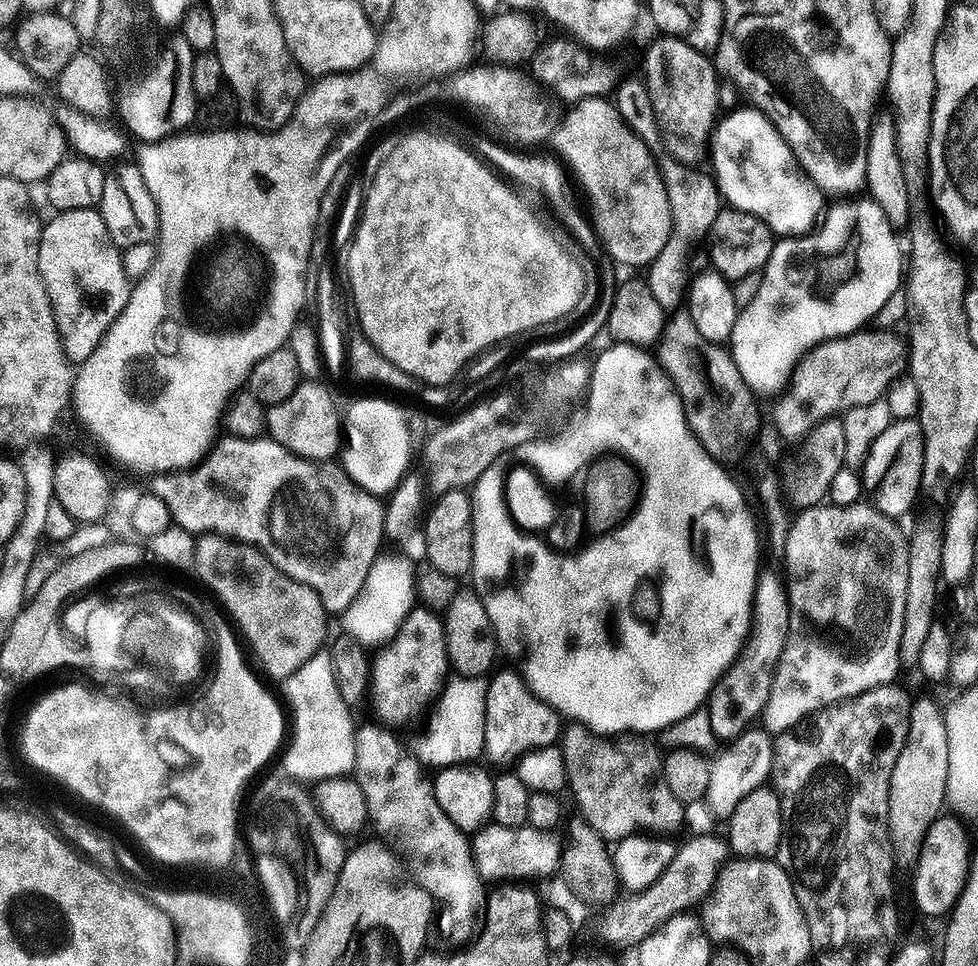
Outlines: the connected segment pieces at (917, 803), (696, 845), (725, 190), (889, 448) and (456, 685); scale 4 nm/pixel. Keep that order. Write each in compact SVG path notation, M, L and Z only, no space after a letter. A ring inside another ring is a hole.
M930 697L913 699L910 710L910 726L906 734L906 742L902 746L902 754L898 754L898 762L894 766L894 774L890 774L890 802L888 803L888 833L892 843L892 858L897 869L911 869L922 850L922 842L926 838L926 830L945 811L946 782L948 781L948 739L946 738L946 722L944 708L936 705Z
M702 834L677 847L674 858L659 875L659 878L641 892L618 898L615 903L607 905L600 920L600 934L610 944L616 946L637 947L658 926L665 924L669 918L681 915L700 903L712 891L713 882L723 867L728 856L727 843L720 839Z
M743 106L737 112L732 112L728 117L721 119L712 131L710 141L710 171L720 187L720 195L731 207L754 214L777 237L803 236L811 233L817 227L822 213L825 211L825 193L821 192L817 184L800 168L794 158L788 143L778 134L778 130L767 118L751 106Z
M919 419L893 420L874 446L862 469L862 479L867 499L873 508L893 518L901 518L912 508L924 484L924 435Z
M461 676L445 683L444 691L431 709L428 733L414 747L414 755L421 764L439 770L481 759L484 751L487 690L488 680L479 676Z

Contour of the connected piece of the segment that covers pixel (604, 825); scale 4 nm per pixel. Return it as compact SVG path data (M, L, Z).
M575 722L561 735L567 785L580 807L579 815L606 842L622 841L637 835L638 830L672 834L668 832L676 832L684 824L685 805L674 798L666 784L661 749L651 740L641 733L607 736Z

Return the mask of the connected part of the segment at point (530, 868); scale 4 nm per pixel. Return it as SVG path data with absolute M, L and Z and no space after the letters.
M489 822L470 840L478 874L486 882L532 882L528 880L552 876L555 872L557 875L561 867L562 844L554 837L552 832L537 828L507 828Z

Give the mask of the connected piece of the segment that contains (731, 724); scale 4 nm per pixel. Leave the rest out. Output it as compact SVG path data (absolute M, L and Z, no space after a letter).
M764 570L756 577L752 599L752 629L749 630L740 653L736 655L736 660L725 670L708 695L706 711L717 741L731 742L753 727L766 706L766 698L770 698L770 686L774 682L772 671L776 669L778 658L782 658L782 650L786 646L790 630L788 589L781 573L776 572Z

